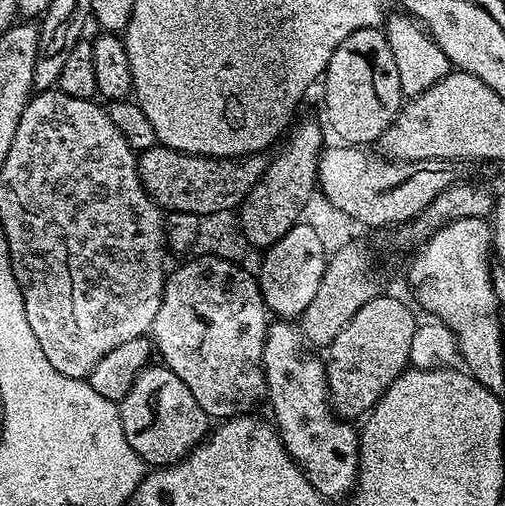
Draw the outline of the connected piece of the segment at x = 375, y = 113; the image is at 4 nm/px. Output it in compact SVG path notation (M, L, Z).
M360 28L336 43L332 60L326 65L325 82L324 122L342 144L366 148L377 143L404 105L392 48L388 48L386 35L378 28Z

